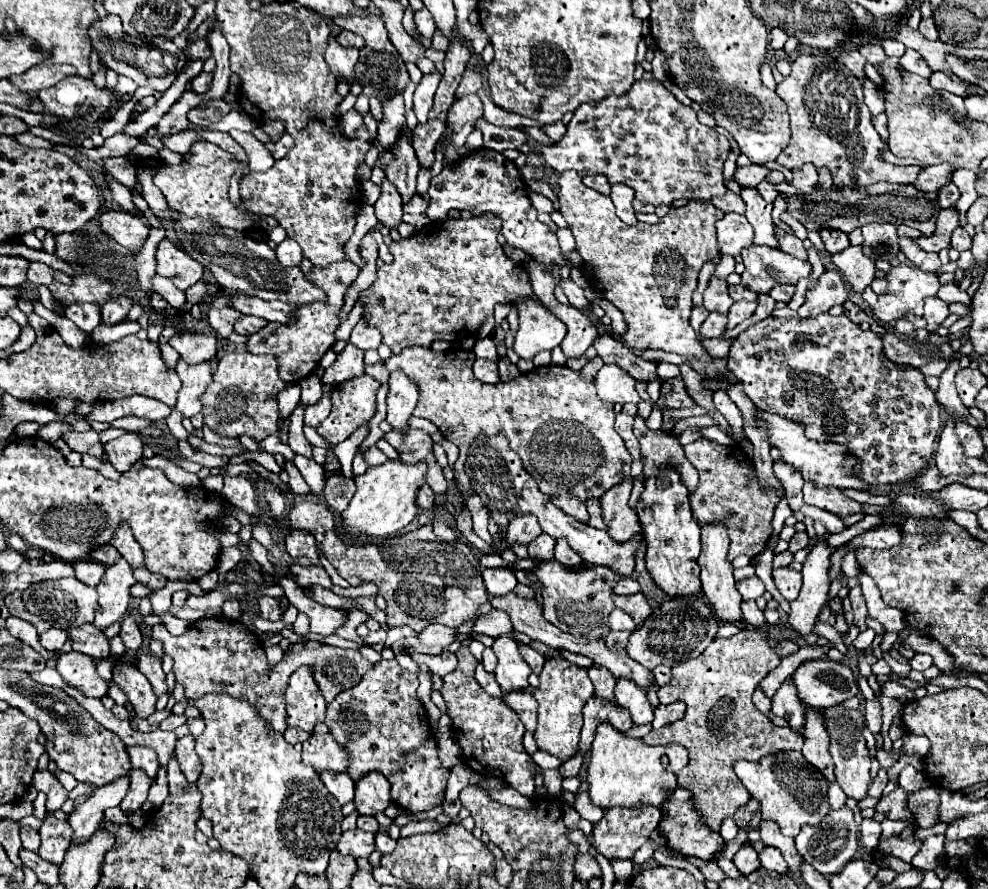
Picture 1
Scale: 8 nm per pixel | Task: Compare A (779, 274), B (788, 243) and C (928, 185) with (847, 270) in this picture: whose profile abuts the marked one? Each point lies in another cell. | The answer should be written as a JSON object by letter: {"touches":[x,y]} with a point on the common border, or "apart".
{"A":"apart","B":"apart","C":"apart"}

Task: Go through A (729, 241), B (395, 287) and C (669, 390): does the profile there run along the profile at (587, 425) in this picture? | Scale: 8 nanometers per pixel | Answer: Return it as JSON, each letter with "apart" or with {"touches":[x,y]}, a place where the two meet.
{"A":"apart","B":{"touches":[410,347]},"C":"apart"}

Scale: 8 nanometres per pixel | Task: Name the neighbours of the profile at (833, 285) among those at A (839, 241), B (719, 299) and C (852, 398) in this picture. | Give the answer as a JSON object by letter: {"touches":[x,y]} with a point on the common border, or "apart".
{"A":"apart","B":"apart","C":{"touches":[809,317]}}

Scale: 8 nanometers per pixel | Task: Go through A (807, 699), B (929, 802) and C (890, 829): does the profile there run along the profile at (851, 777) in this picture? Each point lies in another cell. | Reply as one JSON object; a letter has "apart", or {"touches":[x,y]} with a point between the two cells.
{"A":{"touches":[830,705]},"B":"apart","C":"apart"}

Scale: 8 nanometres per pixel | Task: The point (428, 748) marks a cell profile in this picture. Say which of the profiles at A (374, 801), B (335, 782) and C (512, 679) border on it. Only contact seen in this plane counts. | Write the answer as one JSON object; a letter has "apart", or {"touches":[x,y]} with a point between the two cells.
{"A":{"touches":[384,776]},"B":{"touches":[350,775]},"C":"apart"}

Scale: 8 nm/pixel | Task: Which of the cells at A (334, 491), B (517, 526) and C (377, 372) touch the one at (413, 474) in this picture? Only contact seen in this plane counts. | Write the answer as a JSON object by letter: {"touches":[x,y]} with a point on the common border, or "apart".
{"A":{"touches":[352,497]},"B":"apart","C":"apart"}

